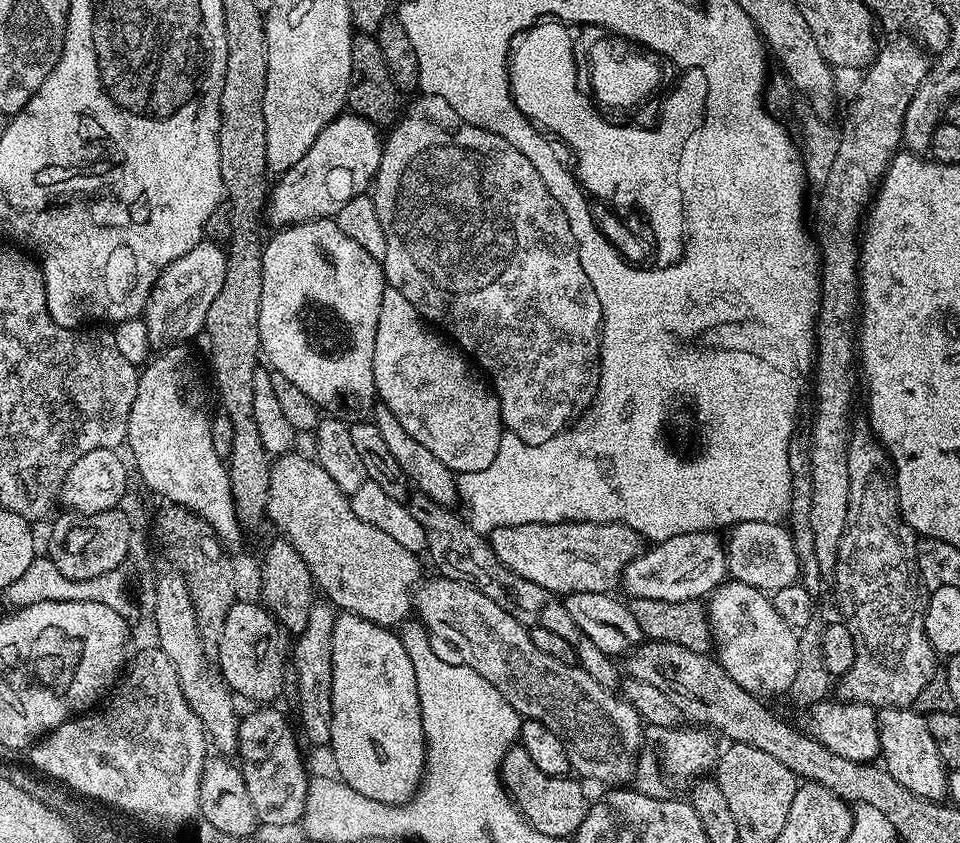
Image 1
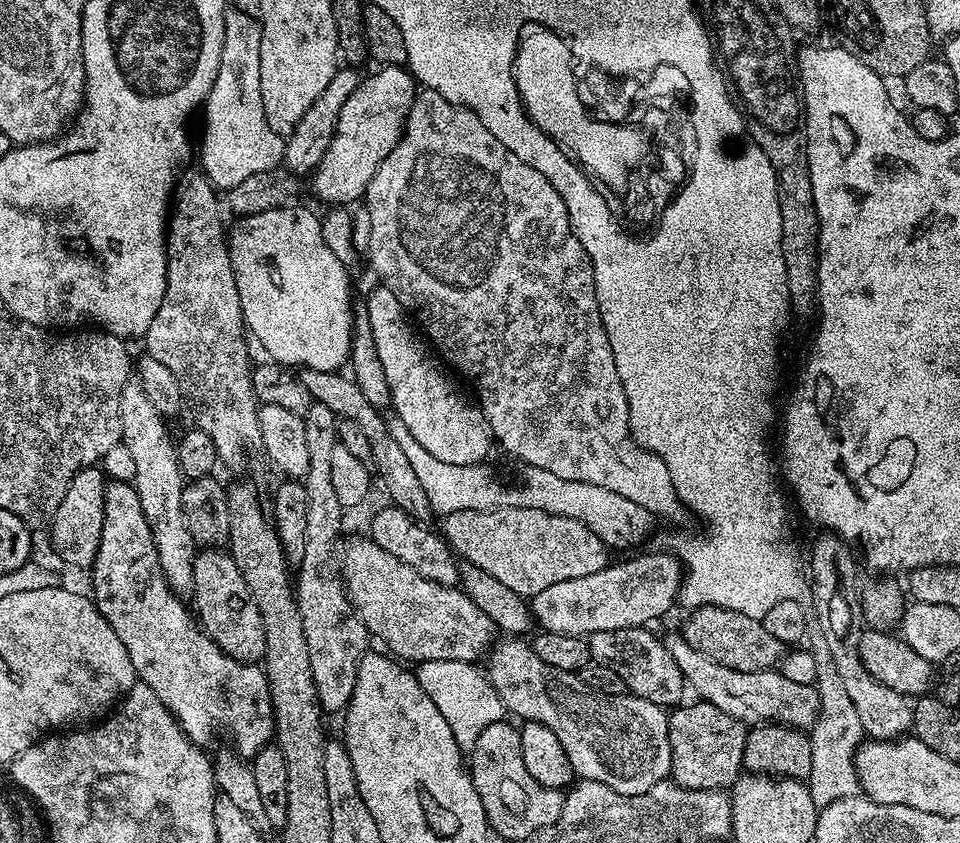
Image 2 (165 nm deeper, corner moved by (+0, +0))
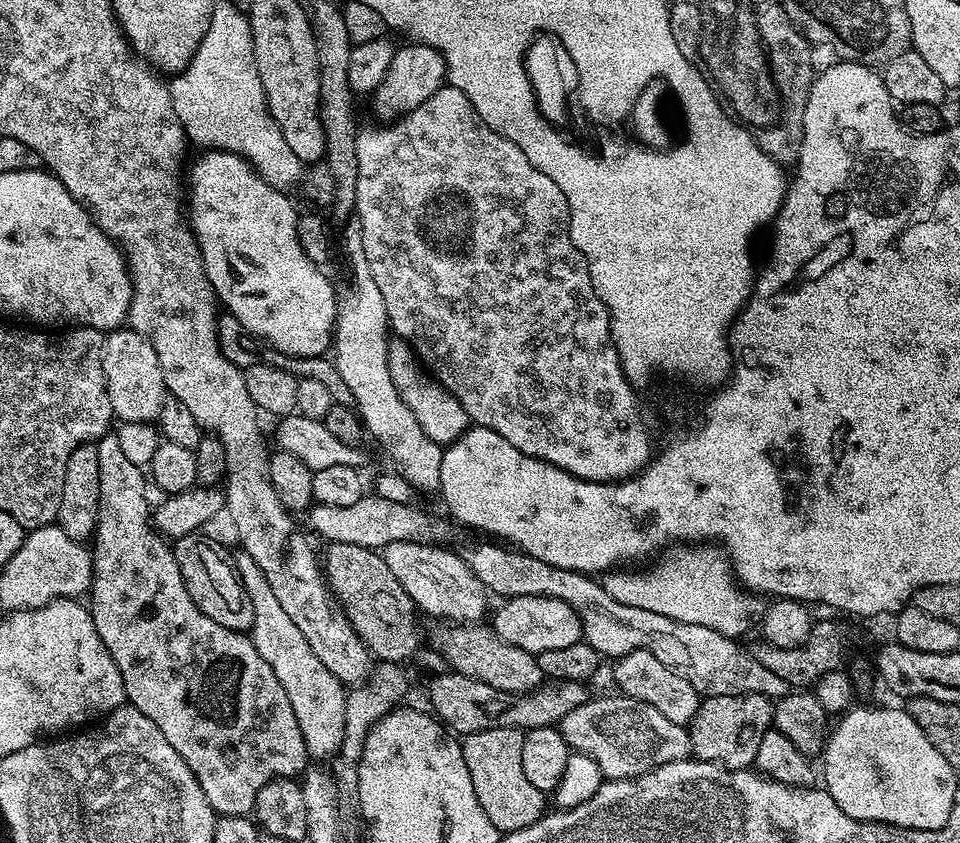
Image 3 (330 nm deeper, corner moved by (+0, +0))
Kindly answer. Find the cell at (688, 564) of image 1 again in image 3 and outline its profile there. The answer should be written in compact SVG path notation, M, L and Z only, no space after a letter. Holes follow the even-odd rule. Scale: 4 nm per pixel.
M513 596L505 599L504 604L490 621L490 627L510 646L539 654L546 650L559 650L565 646L581 643L582 629L580 613L573 610L566 602L549 596Z

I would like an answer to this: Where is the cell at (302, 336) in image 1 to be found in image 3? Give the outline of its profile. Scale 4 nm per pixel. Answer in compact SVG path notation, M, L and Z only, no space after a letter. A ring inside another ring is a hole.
M205 151L192 164L186 184L192 187L190 227L200 244L204 269L227 315L238 318L245 333L261 336L285 357L321 356L333 347L338 311L338 292L332 289L325 269L310 262L300 241L298 211L285 193L256 173L247 160L229 152Z

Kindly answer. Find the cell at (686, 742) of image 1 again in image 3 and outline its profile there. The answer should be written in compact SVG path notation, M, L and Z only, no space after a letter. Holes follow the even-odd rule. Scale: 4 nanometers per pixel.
M706 696L701 699L691 724L687 725L688 747L697 760L709 760L729 768L751 769L756 762L762 734L773 727L773 701L766 696Z

